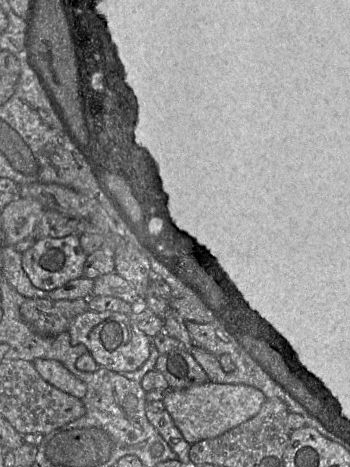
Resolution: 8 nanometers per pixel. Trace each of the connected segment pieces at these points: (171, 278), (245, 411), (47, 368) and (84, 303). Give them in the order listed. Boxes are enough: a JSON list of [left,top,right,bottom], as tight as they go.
[[147,257,214,324],[165,381,266,444],[33,359,87,399],[20,298,89,336]]

